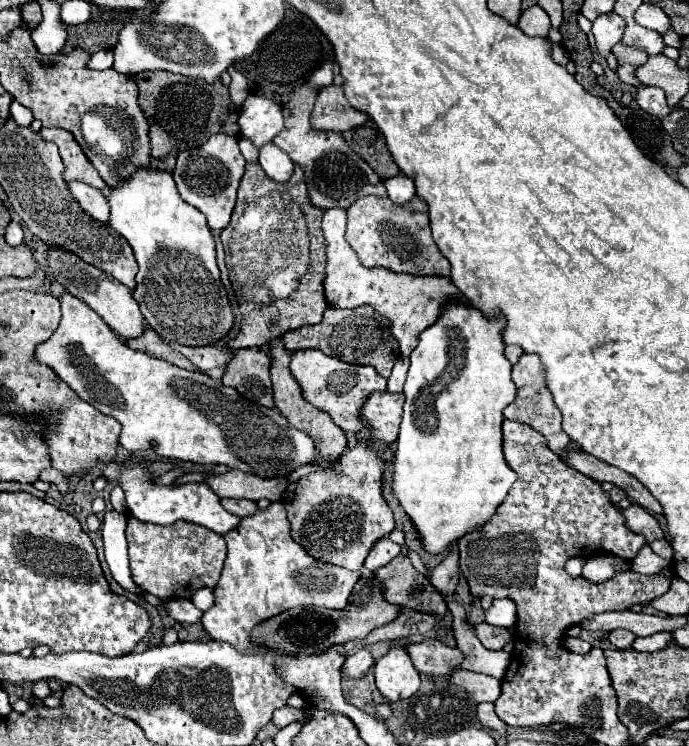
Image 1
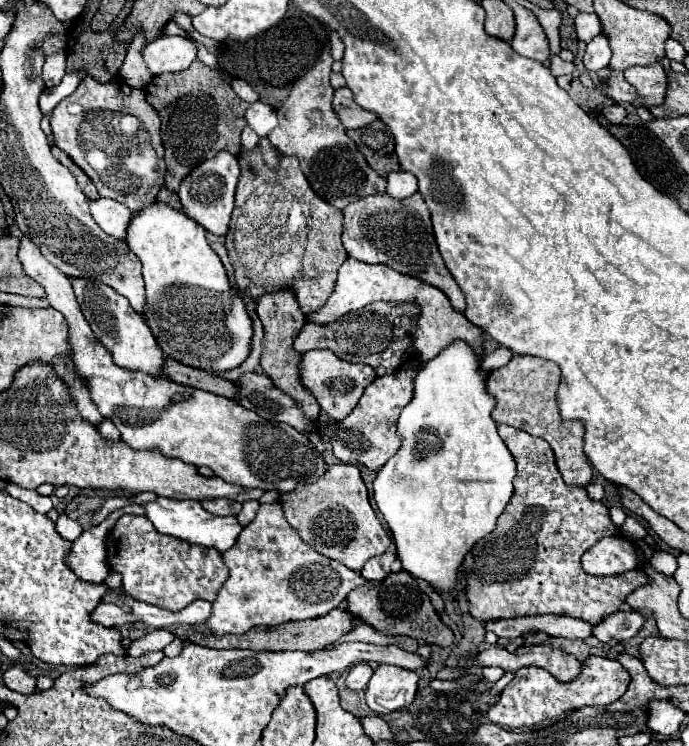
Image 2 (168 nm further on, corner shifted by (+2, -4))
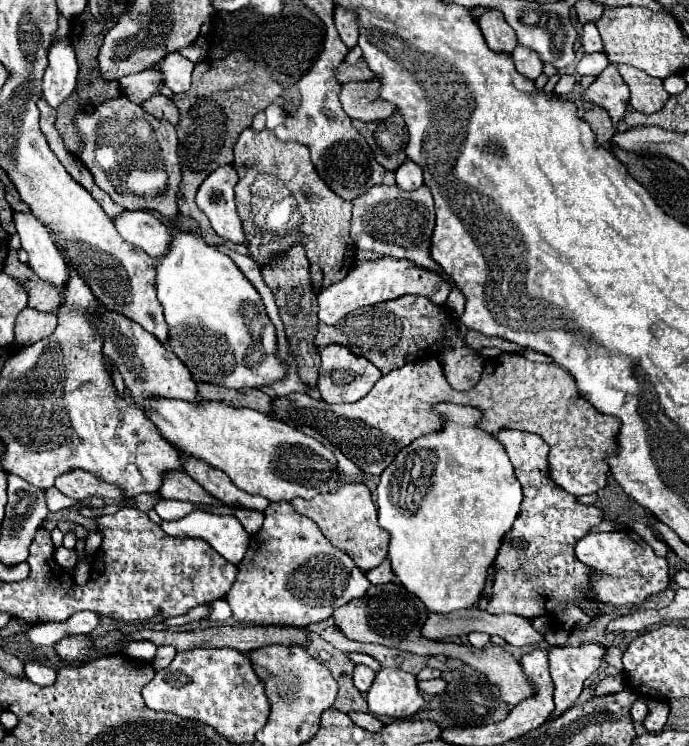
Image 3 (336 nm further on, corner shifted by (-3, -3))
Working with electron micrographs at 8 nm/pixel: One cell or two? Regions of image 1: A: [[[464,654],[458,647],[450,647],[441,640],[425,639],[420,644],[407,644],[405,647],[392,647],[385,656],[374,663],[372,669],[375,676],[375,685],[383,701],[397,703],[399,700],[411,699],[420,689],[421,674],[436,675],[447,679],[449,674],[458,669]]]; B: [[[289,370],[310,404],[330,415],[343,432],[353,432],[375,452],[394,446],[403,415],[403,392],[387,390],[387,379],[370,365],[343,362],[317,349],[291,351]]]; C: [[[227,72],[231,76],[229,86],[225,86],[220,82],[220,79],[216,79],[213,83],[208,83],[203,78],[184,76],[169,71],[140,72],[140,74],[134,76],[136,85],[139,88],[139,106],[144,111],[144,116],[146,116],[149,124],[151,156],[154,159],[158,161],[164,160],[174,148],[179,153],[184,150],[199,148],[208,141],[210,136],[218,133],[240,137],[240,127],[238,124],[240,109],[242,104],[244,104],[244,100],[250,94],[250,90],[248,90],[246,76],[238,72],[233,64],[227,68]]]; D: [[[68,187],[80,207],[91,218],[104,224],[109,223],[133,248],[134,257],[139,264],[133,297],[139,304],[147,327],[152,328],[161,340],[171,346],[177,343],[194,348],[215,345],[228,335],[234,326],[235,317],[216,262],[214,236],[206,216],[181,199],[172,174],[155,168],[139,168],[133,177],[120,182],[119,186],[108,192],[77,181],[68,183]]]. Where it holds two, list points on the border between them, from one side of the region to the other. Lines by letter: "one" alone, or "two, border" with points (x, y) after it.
A: two, border (404, 647), (403, 649), (411, 659), (411, 664), (420, 674)
B: two, border (386, 389), (373, 391), (359, 407), (358, 418), (362, 427), (355, 433)
C: two, border (228, 86), (229, 97), (240, 108)
D: two, border (106, 192), (109, 205), (109, 222)

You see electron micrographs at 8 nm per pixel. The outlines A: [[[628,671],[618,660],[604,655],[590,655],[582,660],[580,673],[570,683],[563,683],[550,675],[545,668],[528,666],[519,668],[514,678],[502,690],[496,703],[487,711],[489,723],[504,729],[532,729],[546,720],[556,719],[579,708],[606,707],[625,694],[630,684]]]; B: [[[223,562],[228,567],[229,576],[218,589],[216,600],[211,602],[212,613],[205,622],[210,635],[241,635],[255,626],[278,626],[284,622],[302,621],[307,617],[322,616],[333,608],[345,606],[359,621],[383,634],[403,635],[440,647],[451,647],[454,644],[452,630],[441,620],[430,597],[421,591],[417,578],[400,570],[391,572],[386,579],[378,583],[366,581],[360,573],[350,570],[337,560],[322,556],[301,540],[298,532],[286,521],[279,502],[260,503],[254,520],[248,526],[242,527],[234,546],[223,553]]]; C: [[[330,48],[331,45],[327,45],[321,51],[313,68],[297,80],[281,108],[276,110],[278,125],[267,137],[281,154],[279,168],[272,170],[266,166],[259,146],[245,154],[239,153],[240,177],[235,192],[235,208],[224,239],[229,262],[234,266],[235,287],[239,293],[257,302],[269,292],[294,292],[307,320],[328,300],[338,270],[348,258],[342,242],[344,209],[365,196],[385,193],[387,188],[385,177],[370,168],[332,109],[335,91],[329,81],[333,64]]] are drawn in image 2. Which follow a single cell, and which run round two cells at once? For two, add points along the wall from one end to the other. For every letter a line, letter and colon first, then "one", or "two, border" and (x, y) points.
A: one
B: two, border (366, 582), (355, 587), (345, 597), (344, 605)
C: two, border (281, 155), (292, 155), (298, 161), (301, 172), (311, 188), (328, 203), (342, 211)

